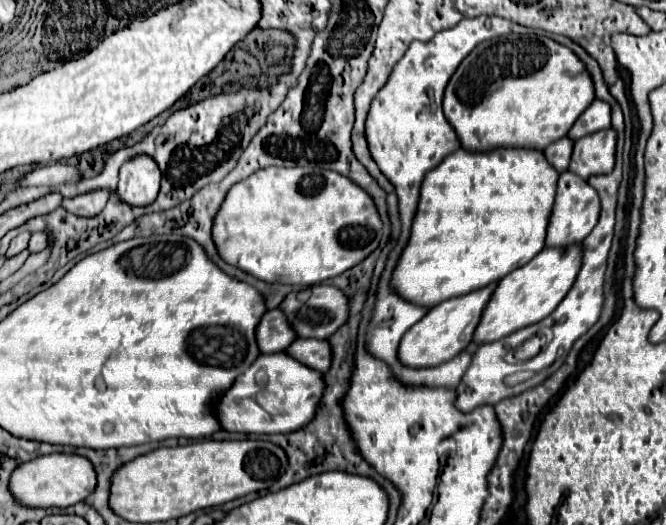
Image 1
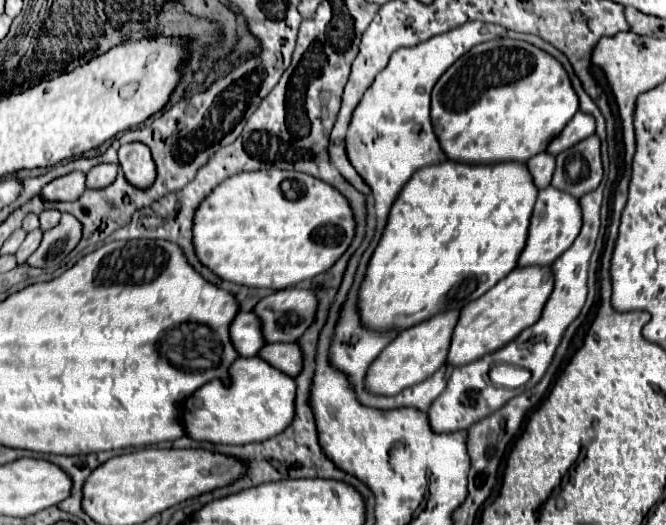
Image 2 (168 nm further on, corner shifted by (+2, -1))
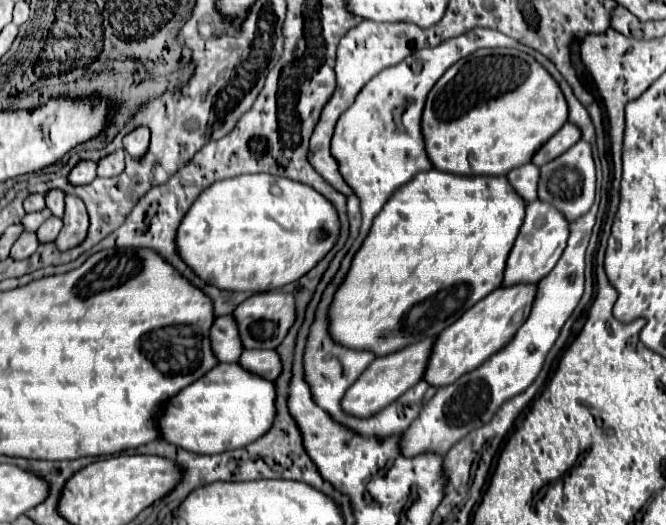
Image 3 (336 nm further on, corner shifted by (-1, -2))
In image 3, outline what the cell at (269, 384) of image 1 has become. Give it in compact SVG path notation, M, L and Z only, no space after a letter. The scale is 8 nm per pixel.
M217 363L217 369L205 373L201 381L195 381L189 389L181 389L177 397L169 399L159 419L161 439L205 455L245 447L269 431L275 417L273 401L275 389L271 381L249 373L239 363Z

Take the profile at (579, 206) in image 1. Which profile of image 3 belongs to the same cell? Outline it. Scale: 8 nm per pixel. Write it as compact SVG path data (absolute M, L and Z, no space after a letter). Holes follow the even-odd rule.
M539 199L529 203L519 237L507 257L503 287L511 287L511 285L519 285L519 283L539 283L555 267L557 259L561 257L561 253L567 245L567 237L569 237L569 223L557 209L553 209L553 205L543 203ZM527 235L531 235L529 241L525 239Z

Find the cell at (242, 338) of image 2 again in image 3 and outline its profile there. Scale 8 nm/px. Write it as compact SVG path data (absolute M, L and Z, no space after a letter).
M231 315L215 317L209 339L213 345L213 353L217 353L217 361L221 361L221 363L237 363L239 361L243 345L239 341L237 325Z

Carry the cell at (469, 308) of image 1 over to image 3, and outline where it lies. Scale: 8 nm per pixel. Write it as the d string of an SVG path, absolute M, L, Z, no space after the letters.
M423 339L421 343L409 345L409 347L401 349L399 353L391 353L389 357L377 357L363 371L363 375L347 389L347 393L343 397L345 413L349 413L353 417L361 417L361 419L373 417L373 413L379 413L381 409L385 409L385 405L393 403L397 397L401 397L407 389L411 389L411 385L421 381L421 375L425 373L425 367L427 367L431 347L433 347L433 339Z

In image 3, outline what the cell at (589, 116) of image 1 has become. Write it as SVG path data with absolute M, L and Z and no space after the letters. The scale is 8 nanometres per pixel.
M565 123L565 125L533 155L531 163L537 165L537 167L541 167L541 165L545 165L545 163L557 159L561 153L565 153L565 151L567 151L575 141L579 141L579 139L581 139L581 131L579 131L575 125Z

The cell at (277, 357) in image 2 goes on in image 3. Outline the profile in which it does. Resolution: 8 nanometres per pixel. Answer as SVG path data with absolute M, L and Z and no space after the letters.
M243 351L239 365L251 369L259 377L269 377L269 381L275 381L281 373L281 359L277 351Z

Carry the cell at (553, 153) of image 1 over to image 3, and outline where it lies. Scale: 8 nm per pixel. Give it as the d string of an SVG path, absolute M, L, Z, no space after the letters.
M533 163L523 165L521 169L513 169L507 173L507 181L517 191L517 195L529 203L537 199L537 181L539 181L539 167Z

